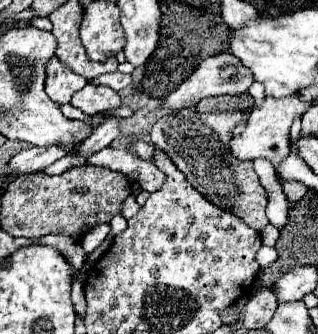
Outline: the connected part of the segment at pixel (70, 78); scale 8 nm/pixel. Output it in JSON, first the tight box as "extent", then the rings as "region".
{"extent":[45,56,87,104],"region":[[[55,56],[47,64],[47,80],[45,80],[45,92],[55,104],[69,104],[75,90],[81,90],[87,80],[83,76],[77,76],[67,66],[63,66]]]}

